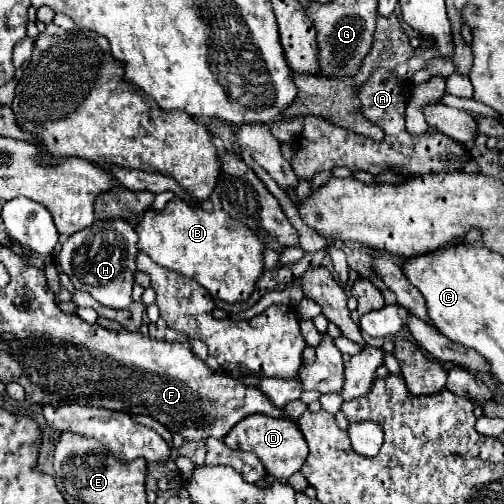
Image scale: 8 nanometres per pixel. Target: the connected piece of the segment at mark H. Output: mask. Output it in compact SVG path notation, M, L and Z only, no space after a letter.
M104 219L94 221L88 229L80 229L70 235L56 257L62 271L72 279L74 287L90 293L98 303L110 309L126 309L132 303L132 285L134 285L134 257L138 235L134 225L126 219Z

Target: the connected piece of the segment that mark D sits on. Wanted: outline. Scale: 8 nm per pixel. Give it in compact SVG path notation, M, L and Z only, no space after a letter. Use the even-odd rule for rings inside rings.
M294 401L294 403L288 403L284 407L284 417L268 417L264 413L256 413L256 415L250 415L246 419L242 419L240 423L236 423L232 427L232 431L224 437L224 443L230 447L230 449L240 449L240 451L250 451L254 453L262 465L266 467L266 471L280 483L288 483L288 479L300 471L300 467L304 465L306 461L306 455L308 455L308 445L304 441L304 435L300 433L300 427L298 427L298 421L302 417L302 413L306 411L308 405L300 403L300 401Z

